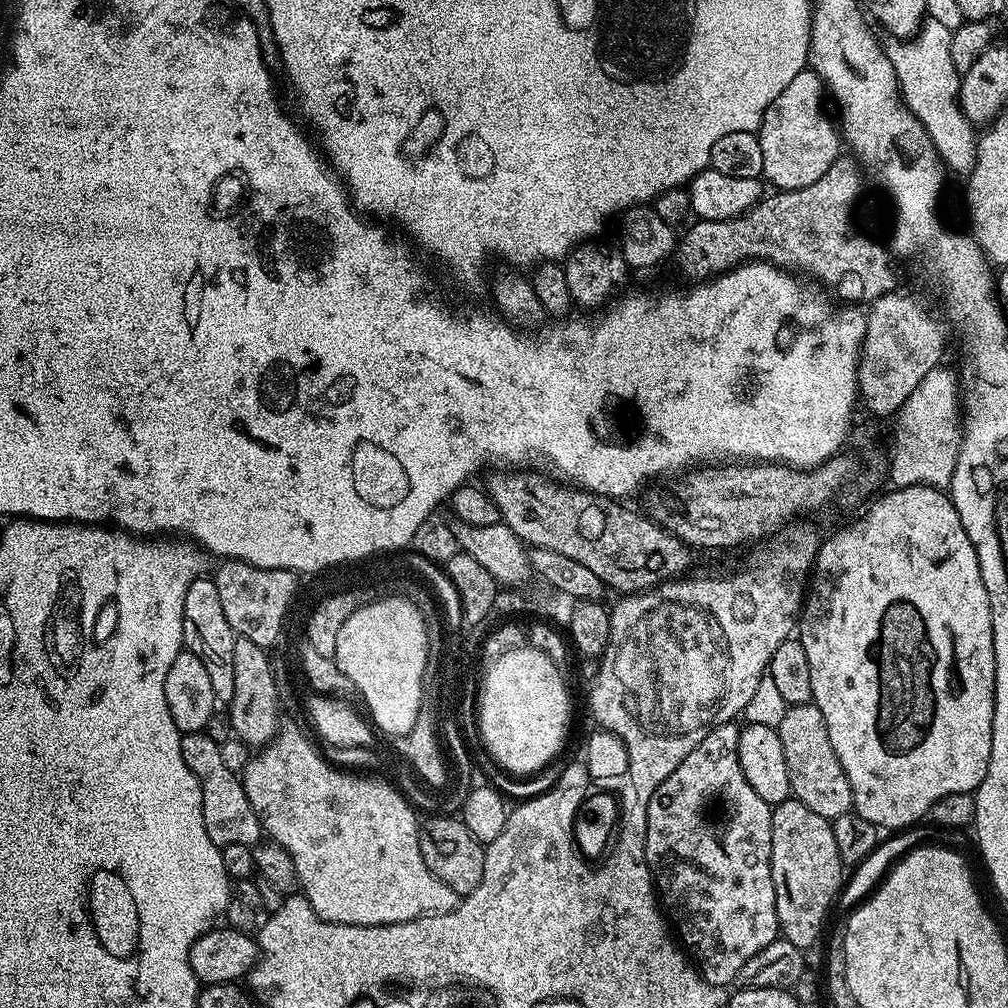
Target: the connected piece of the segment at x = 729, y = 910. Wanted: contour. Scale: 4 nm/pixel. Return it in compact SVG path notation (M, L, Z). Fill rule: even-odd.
M735 723L717 724L710 730L710 734L706 734L706 738L701 744L696 744L694 750L690 750L690 754L686 754L686 758L680 763L678 770L674 770L674 774L670 774L670 778L666 778L666 782L662 782L656 787L656 791L648 800L644 860L652 871L652 883L671 927L673 929L676 927L680 931L679 943L690 953L691 959L706 983L713 986L728 984L731 980L735 981L740 975L742 966L746 966L746 962L750 962L750 958L754 958L754 954L758 954L758 950L766 950L766 946L770 946L770 942L774 942L780 936L774 878L772 877L772 808L762 798L758 798L758 794L754 794L750 782L746 782L746 778L742 774L742 766L738 762L736 753L736 743L739 737L740 728Z

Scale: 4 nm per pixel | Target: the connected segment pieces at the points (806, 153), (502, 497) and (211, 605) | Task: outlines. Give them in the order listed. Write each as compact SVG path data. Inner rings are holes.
M805 70L800 72L794 79L790 81L790 86L786 86L786 90L782 90L782 94L778 98L774 98L774 102L770 102L770 106L764 115L764 121L760 123L760 145L762 146L762 170L764 171L763 179L767 181L773 189L789 192L790 190L802 190L802 186L814 186L814 182L818 182L818 178L822 178L822 174L826 174L826 170L830 170L830 166L842 155L842 137L838 131L837 125L828 117L828 112L824 109L824 100L826 104L826 89L824 81L821 80L817 72Z
M524 470L519 474L492 474L486 483L486 491L495 500L503 523L514 530L519 540L532 548L555 550L558 554L566 554L566 558L574 558L574 562L582 562L593 574L616 594L647 592L651 588L683 575L691 562L693 551L688 545L661 528L647 515L639 516L631 512L625 505L607 496L595 496L575 486L561 486L555 479L539 480L539 475Z
M201 578L190 582L190 590L186 590L186 603L182 605L182 630L184 631L184 648L202 658L202 666L206 666L206 674L210 674L210 686L214 686L217 701L229 702L234 698L233 657L234 644L237 638L230 622L226 622L226 613L222 611L222 601L218 595L215 579Z

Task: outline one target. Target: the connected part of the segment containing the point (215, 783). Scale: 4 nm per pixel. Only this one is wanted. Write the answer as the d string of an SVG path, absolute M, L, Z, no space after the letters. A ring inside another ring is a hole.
M207 731L189 732L181 735L182 758L186 766L198 778L202 786L202 814L206 822L206 834L215 844L246 844L255 846L261 843L262 829L260 819L250 806L250 798L246 798L244 781L239 775L232 773L228 760L224 757L225 749L209 738Z

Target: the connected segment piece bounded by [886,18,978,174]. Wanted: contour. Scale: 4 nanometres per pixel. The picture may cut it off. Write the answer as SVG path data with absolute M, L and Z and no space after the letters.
M928 18L915 36L893 39L886 51L900 83L900 99L916 115L918 122L922 122L940 157L940 163L949 173L967 174L976 161L978 136L960 109L962 73L954 66L954 58L950 58L952 34L953 29L942 26L942 22L934 18Z

